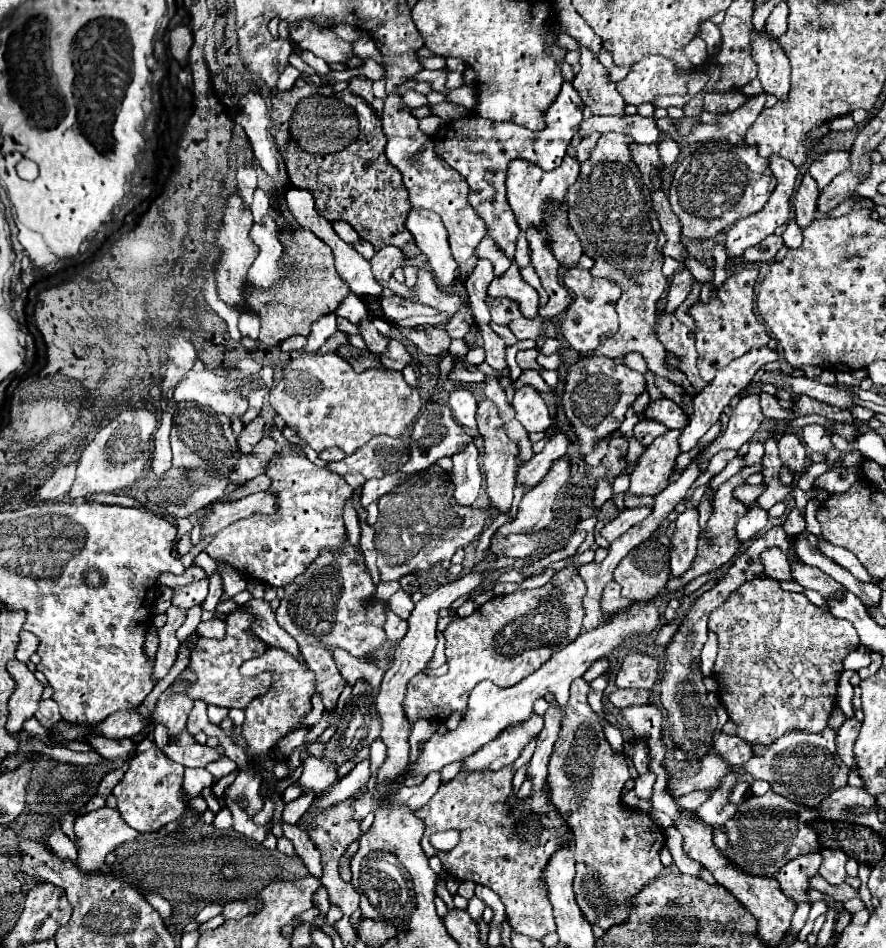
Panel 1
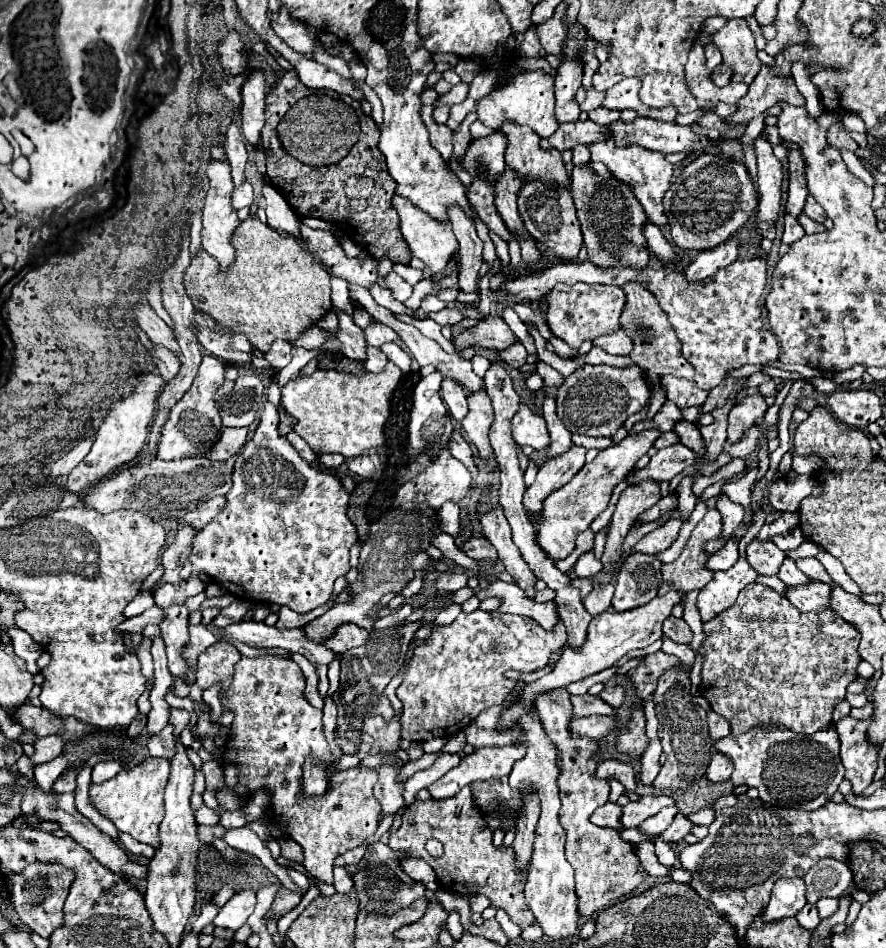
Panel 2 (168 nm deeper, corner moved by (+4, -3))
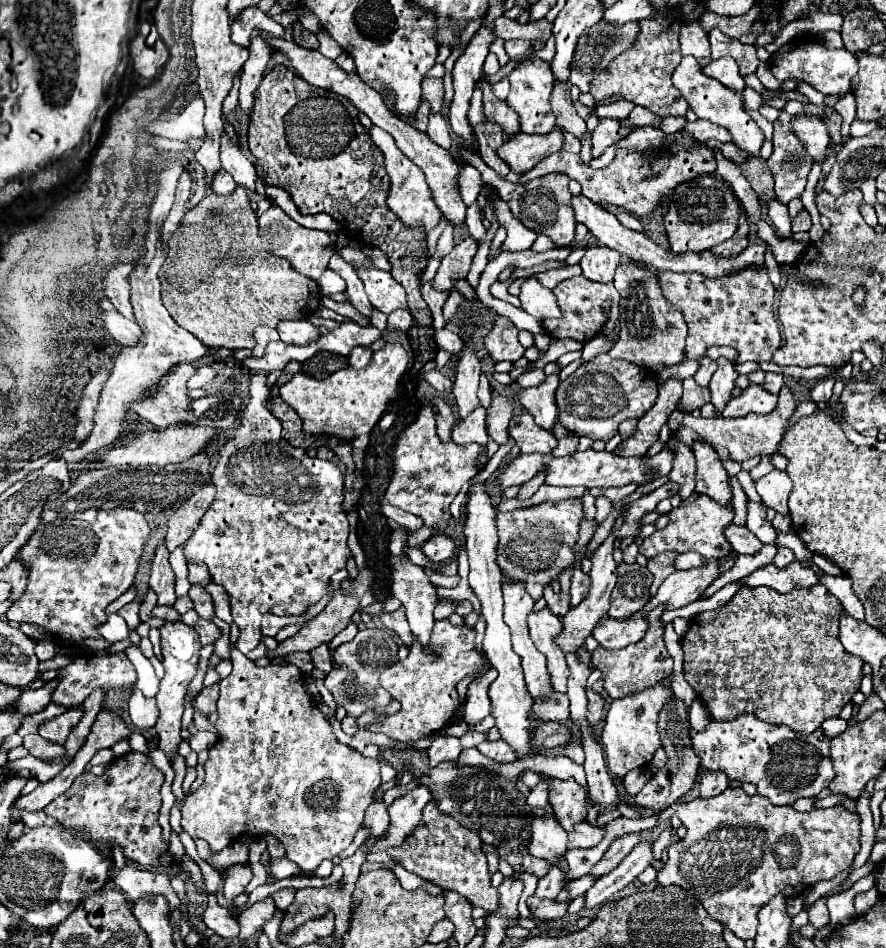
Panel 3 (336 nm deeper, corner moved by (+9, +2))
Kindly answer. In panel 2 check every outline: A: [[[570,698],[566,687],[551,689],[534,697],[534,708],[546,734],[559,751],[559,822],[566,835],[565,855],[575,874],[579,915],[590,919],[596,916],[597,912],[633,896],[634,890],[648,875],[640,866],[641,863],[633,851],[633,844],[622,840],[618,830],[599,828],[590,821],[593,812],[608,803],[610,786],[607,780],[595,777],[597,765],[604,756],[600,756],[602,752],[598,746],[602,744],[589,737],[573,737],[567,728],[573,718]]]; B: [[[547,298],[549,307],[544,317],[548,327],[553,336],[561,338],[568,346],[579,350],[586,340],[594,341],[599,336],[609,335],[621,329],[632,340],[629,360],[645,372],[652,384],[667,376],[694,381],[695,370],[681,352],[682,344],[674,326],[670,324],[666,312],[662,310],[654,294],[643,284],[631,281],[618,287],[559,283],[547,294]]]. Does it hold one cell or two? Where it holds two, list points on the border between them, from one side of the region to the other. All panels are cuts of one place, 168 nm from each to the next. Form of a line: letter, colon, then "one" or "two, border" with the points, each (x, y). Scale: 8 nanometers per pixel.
A: one
B: two, border (622, 287), (625, 302), (618, 318), (621, 328)

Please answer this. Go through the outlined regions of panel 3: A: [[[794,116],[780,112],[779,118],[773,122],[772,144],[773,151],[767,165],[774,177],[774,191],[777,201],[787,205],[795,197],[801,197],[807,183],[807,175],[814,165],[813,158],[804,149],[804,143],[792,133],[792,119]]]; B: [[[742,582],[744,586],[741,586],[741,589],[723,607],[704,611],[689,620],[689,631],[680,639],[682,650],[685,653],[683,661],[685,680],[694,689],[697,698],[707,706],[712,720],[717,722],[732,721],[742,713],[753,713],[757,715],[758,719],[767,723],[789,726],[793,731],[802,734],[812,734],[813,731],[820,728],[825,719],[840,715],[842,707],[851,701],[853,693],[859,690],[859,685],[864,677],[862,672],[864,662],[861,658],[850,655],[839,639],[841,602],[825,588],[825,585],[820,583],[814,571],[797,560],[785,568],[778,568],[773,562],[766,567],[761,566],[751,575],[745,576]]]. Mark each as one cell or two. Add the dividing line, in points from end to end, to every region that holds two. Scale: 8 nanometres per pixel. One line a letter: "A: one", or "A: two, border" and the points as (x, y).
A: one
B: two, border (819, 582), (809, 587), (793, 588), (787, 592), (779, 592), (764, 585), (744, 586)

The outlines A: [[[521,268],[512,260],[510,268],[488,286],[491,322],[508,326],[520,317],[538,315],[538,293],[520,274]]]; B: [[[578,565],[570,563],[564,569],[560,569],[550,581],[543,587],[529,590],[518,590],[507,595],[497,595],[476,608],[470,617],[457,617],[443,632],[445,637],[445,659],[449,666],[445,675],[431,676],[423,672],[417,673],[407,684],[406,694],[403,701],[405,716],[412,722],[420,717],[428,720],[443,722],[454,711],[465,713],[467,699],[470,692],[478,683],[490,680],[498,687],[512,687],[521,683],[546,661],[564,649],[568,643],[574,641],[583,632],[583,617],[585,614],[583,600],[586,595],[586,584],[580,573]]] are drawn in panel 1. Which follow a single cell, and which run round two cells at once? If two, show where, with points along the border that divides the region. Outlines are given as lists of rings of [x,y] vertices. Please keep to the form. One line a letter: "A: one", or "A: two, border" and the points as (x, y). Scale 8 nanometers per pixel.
A: two, border (491, 298), (496, 296), (513, 298), (520, 305), (523, 316)
B: one

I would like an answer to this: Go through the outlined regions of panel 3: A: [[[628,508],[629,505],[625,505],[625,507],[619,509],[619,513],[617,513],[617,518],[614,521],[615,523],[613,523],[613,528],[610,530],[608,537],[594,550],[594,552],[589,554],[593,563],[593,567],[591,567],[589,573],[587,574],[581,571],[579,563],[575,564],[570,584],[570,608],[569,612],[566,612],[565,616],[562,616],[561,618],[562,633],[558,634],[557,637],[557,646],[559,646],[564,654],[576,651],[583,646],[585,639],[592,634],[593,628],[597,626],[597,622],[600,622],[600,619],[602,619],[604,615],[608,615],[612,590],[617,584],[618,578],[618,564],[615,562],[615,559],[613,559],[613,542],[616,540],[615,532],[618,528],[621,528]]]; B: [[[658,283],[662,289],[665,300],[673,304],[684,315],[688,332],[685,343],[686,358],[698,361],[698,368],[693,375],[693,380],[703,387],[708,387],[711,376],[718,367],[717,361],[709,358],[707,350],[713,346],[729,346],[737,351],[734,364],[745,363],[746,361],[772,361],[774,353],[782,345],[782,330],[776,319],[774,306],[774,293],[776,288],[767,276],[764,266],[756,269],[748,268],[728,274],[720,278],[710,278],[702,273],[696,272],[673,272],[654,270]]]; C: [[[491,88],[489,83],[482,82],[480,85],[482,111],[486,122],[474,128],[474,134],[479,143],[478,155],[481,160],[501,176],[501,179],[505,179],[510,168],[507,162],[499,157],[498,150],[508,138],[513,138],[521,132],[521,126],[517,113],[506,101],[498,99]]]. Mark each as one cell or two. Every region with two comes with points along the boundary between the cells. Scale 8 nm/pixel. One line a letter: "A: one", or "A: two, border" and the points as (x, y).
A: two, border (588, 574), (588, 590), (579, 602), (570, 606)
B: one
C: two, border (486, 121), (494, 122), (507, 138)

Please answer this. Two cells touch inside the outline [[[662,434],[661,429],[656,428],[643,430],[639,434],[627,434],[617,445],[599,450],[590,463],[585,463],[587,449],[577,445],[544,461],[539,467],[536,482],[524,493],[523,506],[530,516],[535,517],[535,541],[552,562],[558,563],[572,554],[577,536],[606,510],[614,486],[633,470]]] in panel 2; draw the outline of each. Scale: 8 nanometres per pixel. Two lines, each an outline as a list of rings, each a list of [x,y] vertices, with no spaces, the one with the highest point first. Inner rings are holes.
[[[656,428],[643,430],[639,434],[627,434],[617,445],[599,450],[596,458],[590,463],[585,463],[582,470],[574,475],[568,484],[551,492],[544,500],[542,510],[534,518],[535,541],[552,562],[558,563],[572,554],[577,536],[588,529],[595,518],[606,510],[614,486],[633,470],[640,458],[646,455],[662,434],[661,429]]]
[[[573,445],[563,454],[544,461],[539,467],[536,482],[527,488],[523,496],[523,506],[530,516],[537,516],[551,492],[568,484],[568,481],[582,470],[586,452],[586,448]]]

